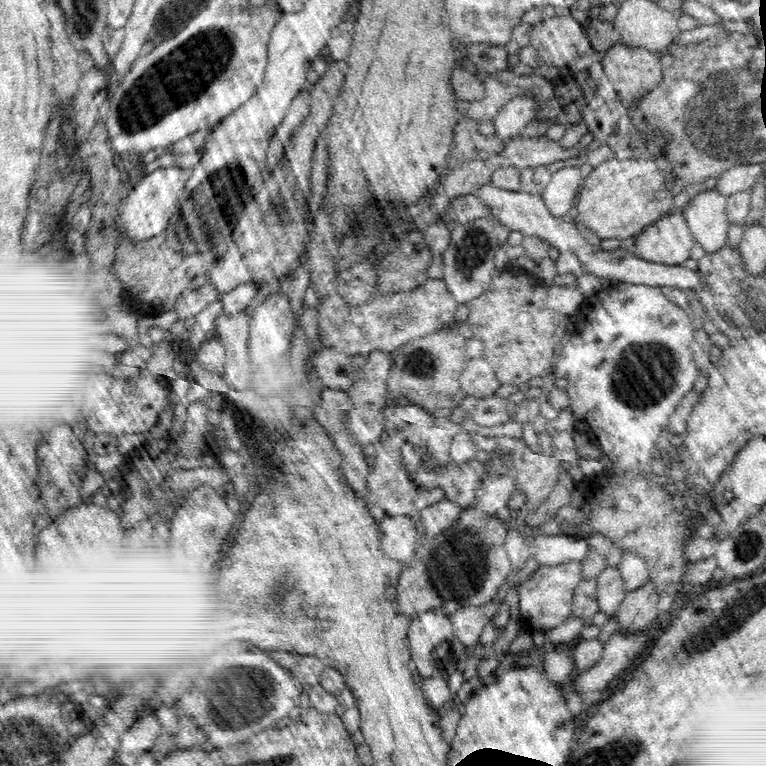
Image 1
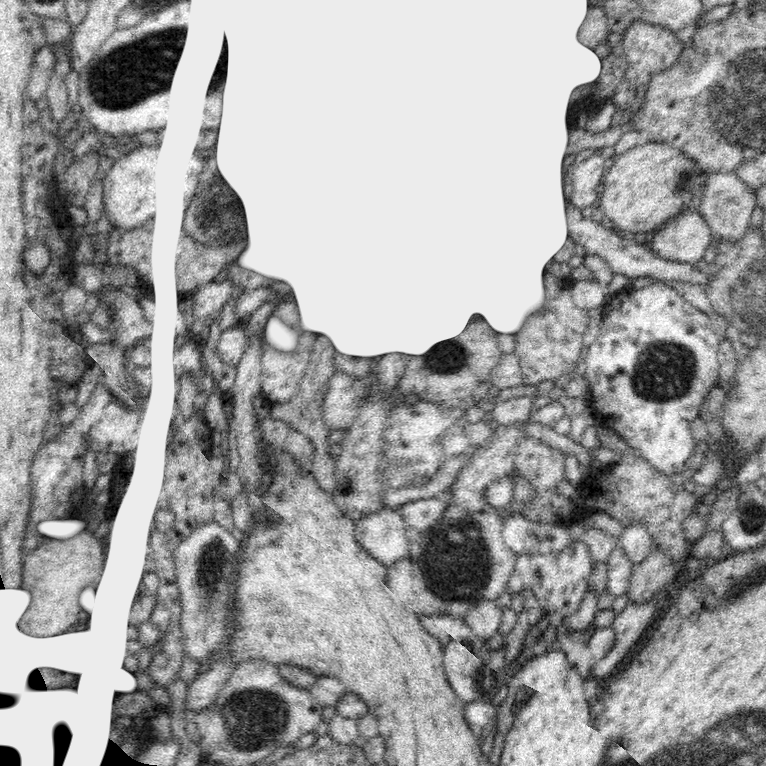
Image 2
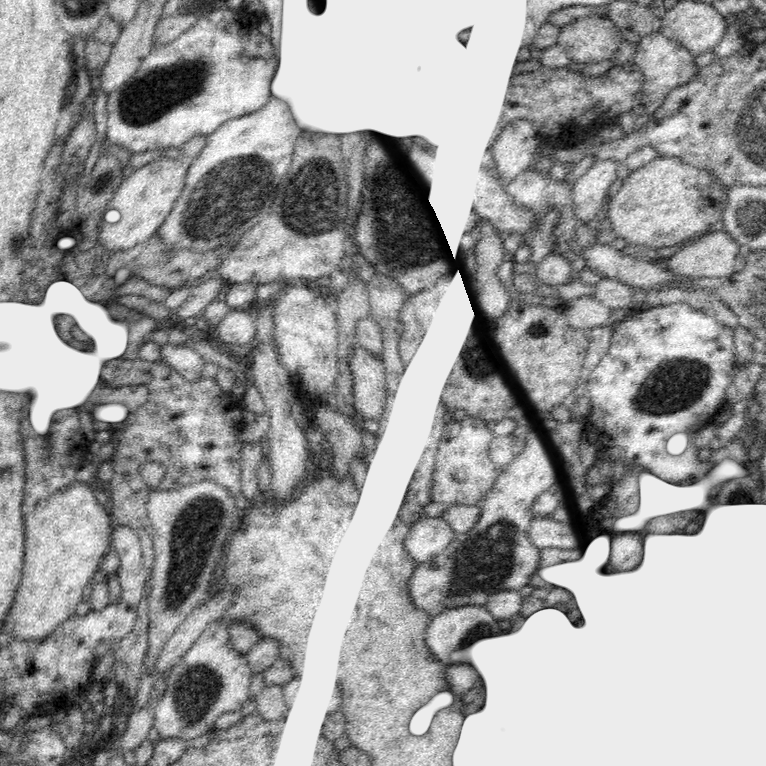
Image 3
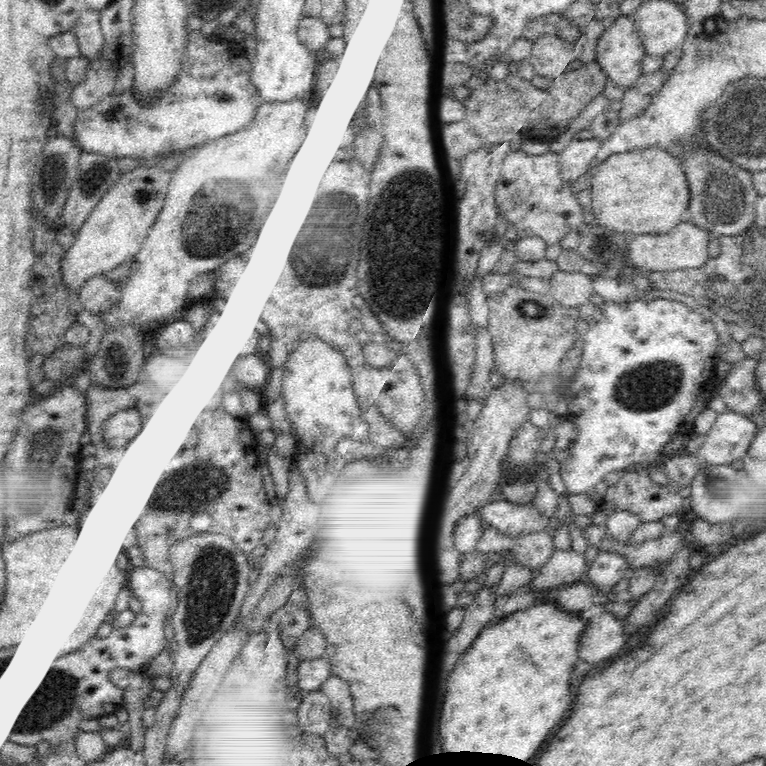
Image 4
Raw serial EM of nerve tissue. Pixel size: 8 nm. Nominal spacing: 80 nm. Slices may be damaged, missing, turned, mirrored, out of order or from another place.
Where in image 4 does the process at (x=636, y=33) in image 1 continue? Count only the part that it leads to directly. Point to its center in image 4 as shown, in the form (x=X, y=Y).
(x=661, y=24)

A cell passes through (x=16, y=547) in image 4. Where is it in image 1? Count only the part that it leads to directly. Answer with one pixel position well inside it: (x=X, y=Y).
(x=74, y=555)

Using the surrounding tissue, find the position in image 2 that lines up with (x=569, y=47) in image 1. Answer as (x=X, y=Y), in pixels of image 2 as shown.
(x=594, y=34)

